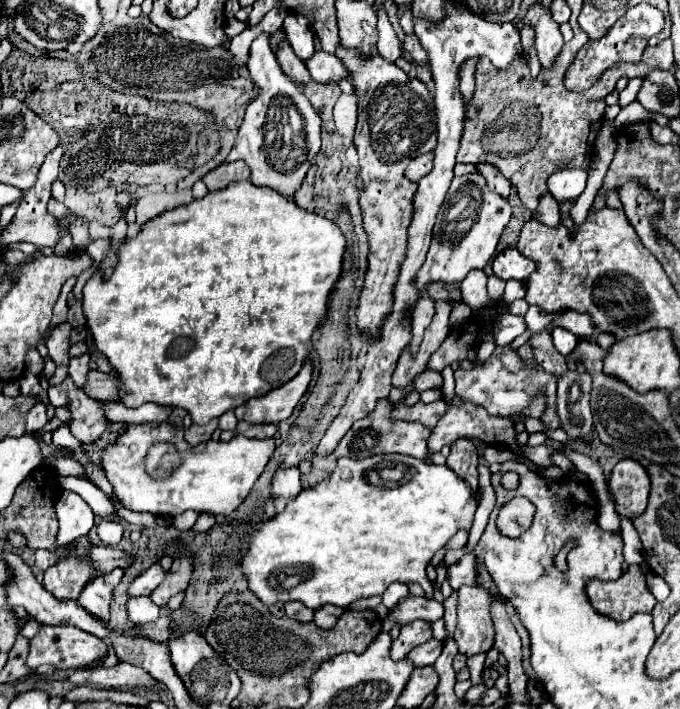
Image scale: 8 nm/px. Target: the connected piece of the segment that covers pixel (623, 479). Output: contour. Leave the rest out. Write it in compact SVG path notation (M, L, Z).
M629 456L621 458L611 472L609 490L621 516L633 518L641 514L647 506L647 496L651 490L651 478L647 468L641 466L639 460L633 460Z

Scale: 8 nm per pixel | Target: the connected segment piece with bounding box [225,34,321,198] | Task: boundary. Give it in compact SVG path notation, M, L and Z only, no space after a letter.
M259 34L251 44L249 72L259 94L247 106L235 146L225 162L243 160L251 168L251 182L255 186L271 186L279 190L279 194L293 198L293 192L301 186L301 180L321 148L321 118L299 86L283 74L267 40L267 34Z

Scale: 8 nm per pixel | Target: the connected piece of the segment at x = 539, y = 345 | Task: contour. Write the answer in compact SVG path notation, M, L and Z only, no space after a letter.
M549 328L537 332L531 336L531 346L535 350L535 360L539 362L541 368L545 368L549 374L555 374L557 378L563 376L569 368L567 368L567 360L563 354L559 354L551 342L551 334Z

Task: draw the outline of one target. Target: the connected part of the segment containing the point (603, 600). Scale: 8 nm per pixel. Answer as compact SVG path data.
M637 564L617 580L593 580L587 584L587 596L599 614L613 620L629 620L635 612L651 612L657 604Z

